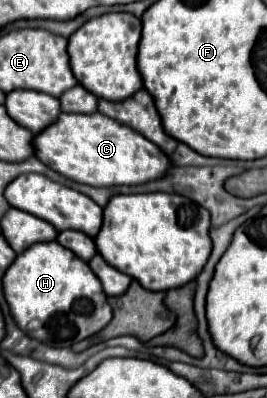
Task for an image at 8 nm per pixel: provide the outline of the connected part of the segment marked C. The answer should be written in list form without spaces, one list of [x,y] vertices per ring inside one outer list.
[[[59,113],[59,117],[33,137],[35,157],[59,175],[91,187],[139,185],[161,177],[169,167],[169,157],[133,129],[107,119],[101,113]]]

